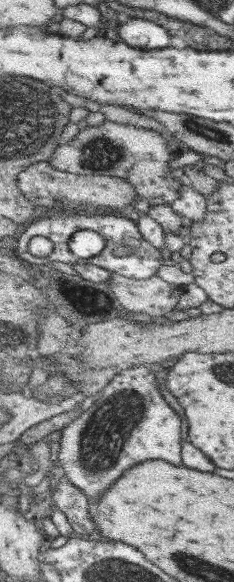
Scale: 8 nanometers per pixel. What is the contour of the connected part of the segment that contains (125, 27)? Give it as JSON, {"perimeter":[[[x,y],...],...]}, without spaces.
{"perimeter":[[[128,17],[117,29],[113,36],[136,48],[161,49],[172,44],[168,27],[163,28],[148,19]]]}

